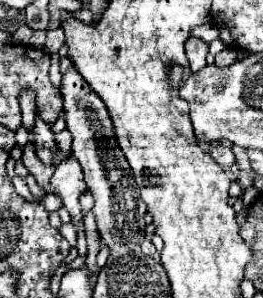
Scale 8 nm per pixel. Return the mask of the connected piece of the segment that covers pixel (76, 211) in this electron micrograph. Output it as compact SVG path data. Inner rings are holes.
M70 156L68 160L64 160L60 166L56 166L54 176L50 180L50 186L56 190L56 194L62 198L64 208L70 212L72 222L76 226L76 234L78 234L78 254L84 256L86 254L86 232L84 232L84 222L82 222L82 208L80 208L80 194L86 192L86 182L82 176L82 168L78 164L78 160L74 160L74 156Z

